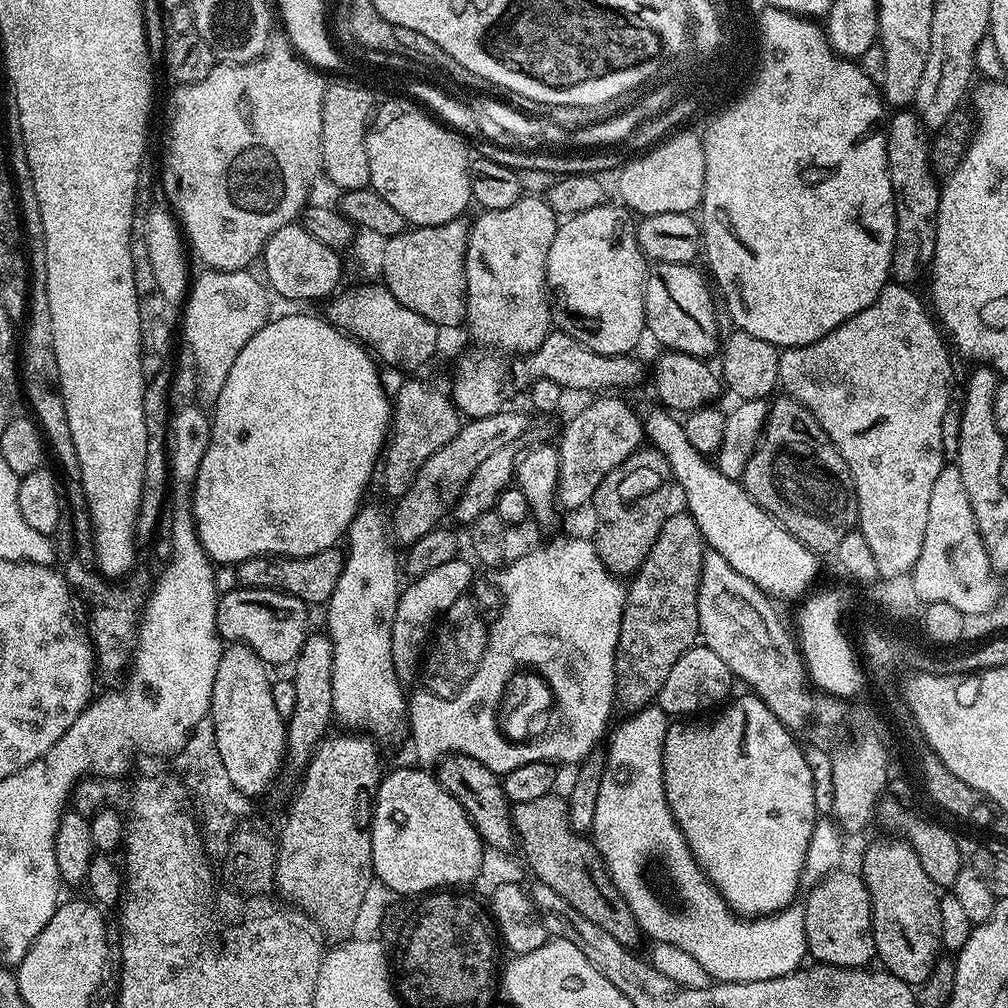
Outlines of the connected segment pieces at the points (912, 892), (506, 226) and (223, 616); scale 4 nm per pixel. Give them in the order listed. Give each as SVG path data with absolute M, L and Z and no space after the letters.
M876 840L864 852L864 861L858 867L864 877L864 885L870 894L872 907L872 933L876 955L883 971L897 976L902 983L919 986L930 974L940 952L940 896L936 883L922 870L922 862L911 843L904 840Z
M524 194L514 206L506 206L506 210L481 211L479 215L476 221L471 221L468 230L466 328L480 343L477 345L501 353L533 352L546 339L554 324L546 281L550 242L554 242L558 227L557 214L547 199L540 197L539 200L536 196Z
M235 588L216 602L216 634L221 641L245 644L269 666L291 665L310 633L309 605L279 588Z

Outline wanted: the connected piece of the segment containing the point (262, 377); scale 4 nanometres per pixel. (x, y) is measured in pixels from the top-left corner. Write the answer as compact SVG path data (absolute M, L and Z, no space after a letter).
M280 316L269 319L267 324L242 346L226 382L222 394L218 394L215 407L210 412L212 432L208 435L206 454L198 466L198 478L192 486L192 518L196 521L196 533L206 550L208 559L217 565L240 564L255 556L309 556L318 554L327 548L335 548L345 539L352 519L365 503L364 491L372 480L372 471L377 471L390 435L393 401L384 393L384 384L380 381L380 372L373 353L359 340L343 333L327 319L316 316Z

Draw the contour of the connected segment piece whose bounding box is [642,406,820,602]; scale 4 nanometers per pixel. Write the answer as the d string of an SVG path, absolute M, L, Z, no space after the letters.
M655 406L643 413L645 437L670 462L672 479L684 491L686 512L692 516L701 532L701 538L711 551L722 554L742 578L754 582L764 595L780 600L799 601L813 587L820 572L817 553L794 538L764 508L750 498L740 480L726 478L690 442L683 423L673 413Z

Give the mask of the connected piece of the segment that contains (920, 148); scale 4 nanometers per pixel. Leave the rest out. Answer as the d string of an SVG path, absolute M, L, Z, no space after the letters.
M915 111L897 112L900 113L893 120L891 117L886 124L888 173L892 190L896 193L896 237L894 238L891 279L895 283L912 286L923 272L925 275L929 271L934 258L941 185L938 183L936 173L932 171L930 136L925 124Z

